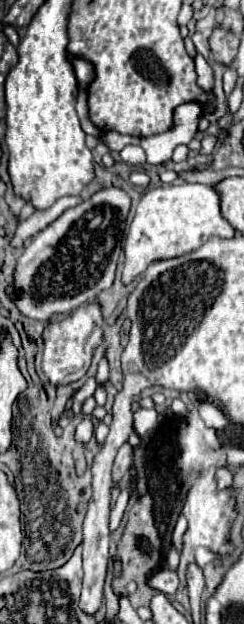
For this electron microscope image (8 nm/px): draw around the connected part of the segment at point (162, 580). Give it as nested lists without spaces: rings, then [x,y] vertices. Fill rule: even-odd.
[[[161,569],[161,571],[155,571],[151,577],[149,577],[149,585],[155,589],[155,591],[161,591],[165,595],[173,595],[177,591],[177,585],[179,585],[179,579],[177,579],[177,573],[169,571],[169,569]]]

